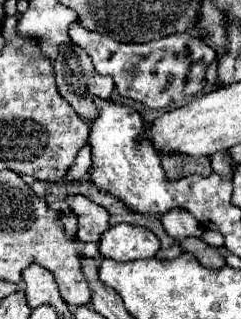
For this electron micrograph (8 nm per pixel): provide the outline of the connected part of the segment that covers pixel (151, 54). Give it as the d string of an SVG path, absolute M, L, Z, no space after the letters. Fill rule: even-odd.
M73 23L69 29L69 35L75 45L87 51L87 55L93 61L93 67L99 75L111 75L115 81L115 87L121 97L135 99L151 109L163 109L175 101L181 101L183 97L193 97L203 89L205 83L205 71L207 67L217 59L215 51L209 51L209 45L203 39L197 39L195 35L167 35L161 39L153 39L149 43L119 43L113 41L101 33L93 33L83 29L79 23Z

